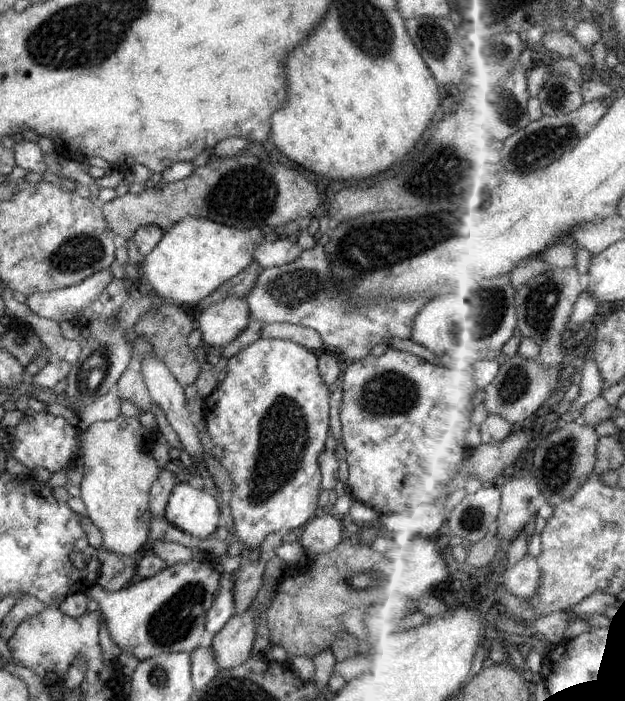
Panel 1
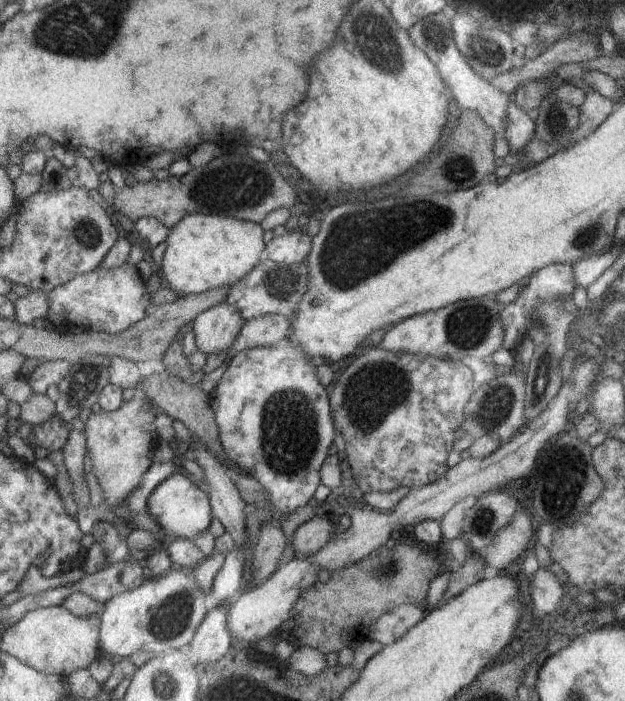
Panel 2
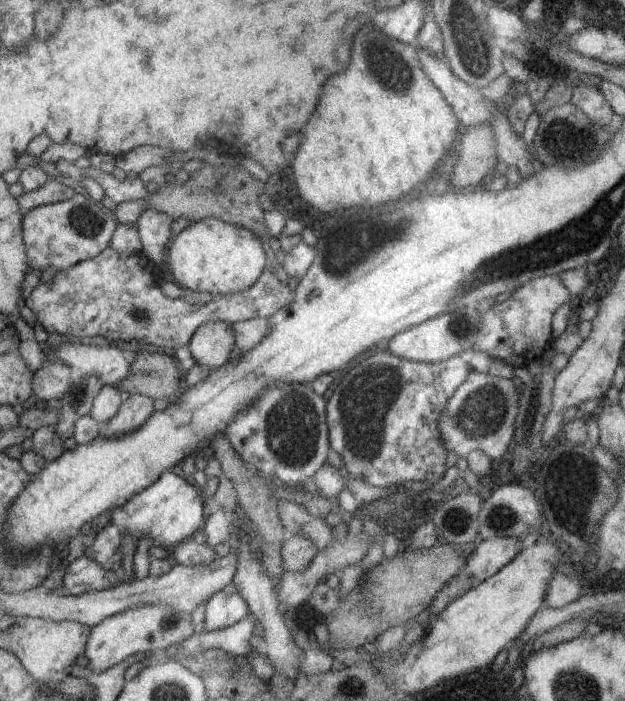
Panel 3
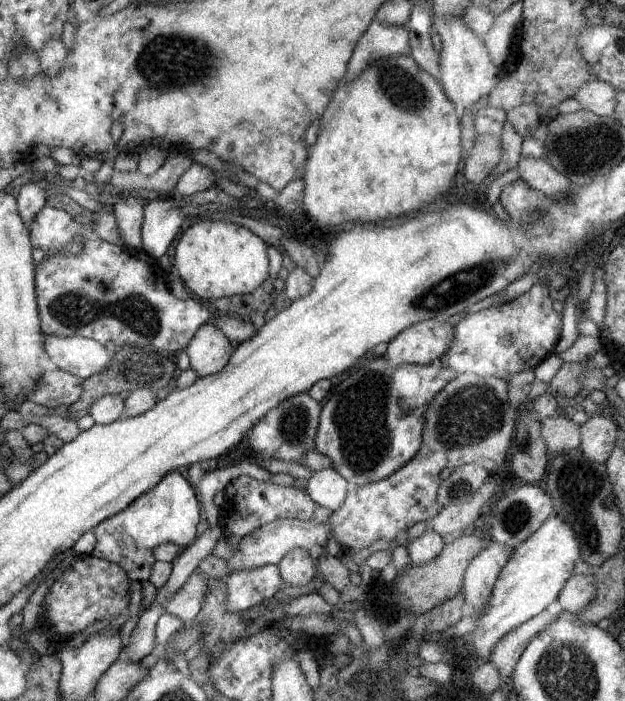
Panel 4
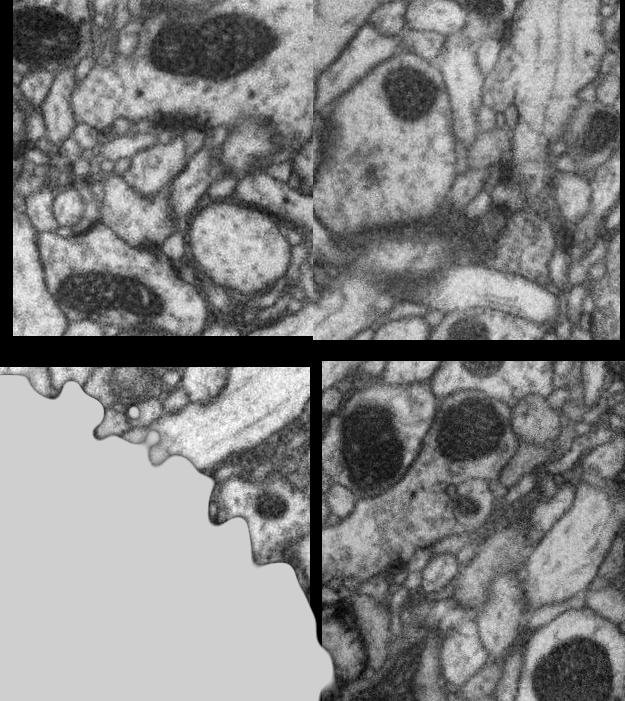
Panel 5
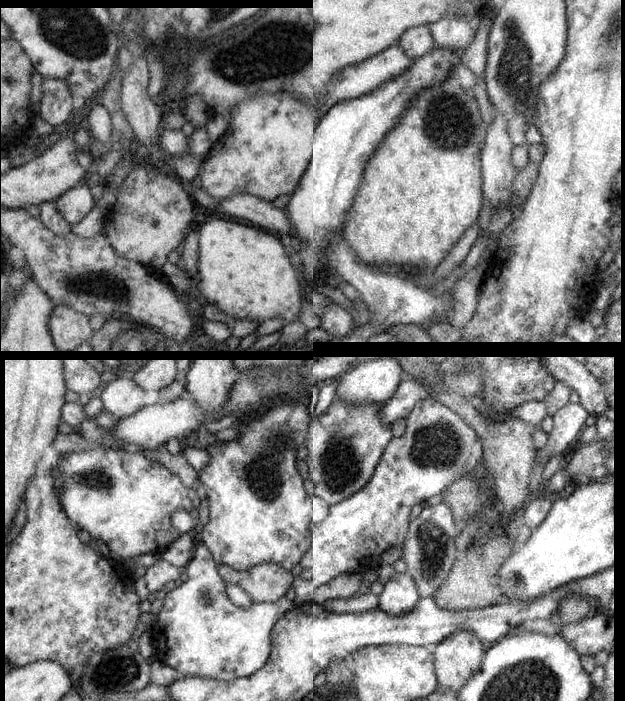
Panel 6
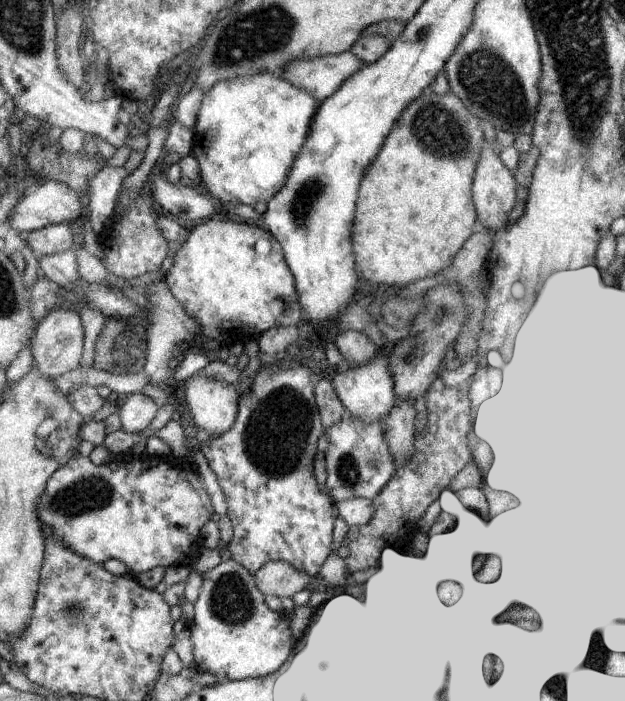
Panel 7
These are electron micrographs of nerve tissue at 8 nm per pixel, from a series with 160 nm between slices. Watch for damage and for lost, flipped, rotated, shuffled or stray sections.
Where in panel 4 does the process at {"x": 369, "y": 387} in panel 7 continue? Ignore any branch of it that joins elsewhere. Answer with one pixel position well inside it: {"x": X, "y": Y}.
{"x": 421, "y": 344}

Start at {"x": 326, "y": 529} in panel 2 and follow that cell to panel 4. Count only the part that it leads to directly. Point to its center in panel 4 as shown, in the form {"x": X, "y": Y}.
{"x": 297, "y": 569}

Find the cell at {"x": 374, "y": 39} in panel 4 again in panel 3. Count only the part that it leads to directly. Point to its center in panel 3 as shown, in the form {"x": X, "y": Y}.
{"x": 403, "y": 24}

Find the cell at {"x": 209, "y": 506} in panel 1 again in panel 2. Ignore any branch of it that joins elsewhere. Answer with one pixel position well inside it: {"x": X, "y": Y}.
{"x": 182, "y": 508}

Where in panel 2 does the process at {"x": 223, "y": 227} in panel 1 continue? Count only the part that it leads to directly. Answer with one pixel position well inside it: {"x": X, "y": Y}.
{"x": 206, "y": 252}

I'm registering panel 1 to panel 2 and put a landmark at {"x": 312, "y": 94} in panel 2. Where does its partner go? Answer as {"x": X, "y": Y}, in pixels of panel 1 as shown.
{"x": 311, "y": 102}

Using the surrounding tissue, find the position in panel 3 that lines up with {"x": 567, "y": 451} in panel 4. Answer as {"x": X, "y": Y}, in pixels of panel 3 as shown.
{"x": 567, "y": 451}

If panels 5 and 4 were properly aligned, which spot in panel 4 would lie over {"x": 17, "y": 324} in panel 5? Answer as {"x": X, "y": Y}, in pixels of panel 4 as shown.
{"x": 4, "y": 339}

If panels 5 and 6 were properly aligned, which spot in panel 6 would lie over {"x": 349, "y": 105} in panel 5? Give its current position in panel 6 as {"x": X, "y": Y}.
{"x": 378, "y": 114}

